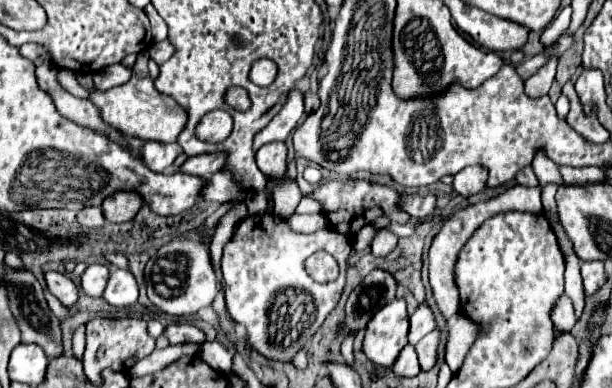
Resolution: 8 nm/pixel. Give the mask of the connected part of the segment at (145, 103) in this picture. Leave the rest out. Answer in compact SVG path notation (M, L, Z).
M145 50L139 54L135 68L133 68L133 76L129 82L125 82L123 86L111 88L111 90L95 90L93 80L89 74L79 74L77 80L83 84L85 90L89 90L91 94L91 102L95 102L95 106L101 110L101 118L105 118L105 122L109 122L109 126L121 130L121 134L125 136L135 136L141 140L155 140L155 142L175 142L179 132L185 126L185 110L181 106L177 106L177 102L165 94L159 94L153 86L151 86L151 78L149 72L145 68Z

